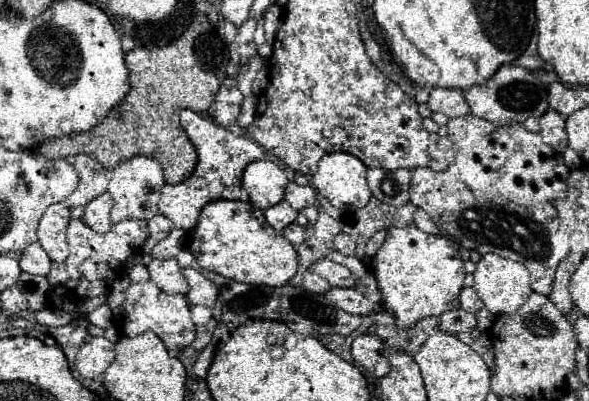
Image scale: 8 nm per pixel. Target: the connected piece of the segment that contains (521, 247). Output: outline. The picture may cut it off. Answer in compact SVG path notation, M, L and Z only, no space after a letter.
M413 169L411 173L411 203L421 207L457 245L475 249L481 255L497 253L515 259L531 271L531 289L549 295L555 279L555 269L569 255L569 239L551 203L537 207L519 207L509 199L495 195L475 195L455 173L433 169Z

